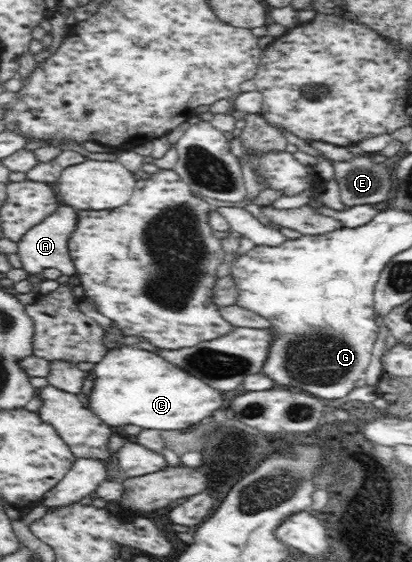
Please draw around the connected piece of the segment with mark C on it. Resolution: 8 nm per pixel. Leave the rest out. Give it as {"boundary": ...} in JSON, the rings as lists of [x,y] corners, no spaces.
{"boundary":[[[125,346],[107,350],[106,355],[94,364],[90,372],[94,375],[92,391],[87,395],[88,408],[110,427],[138,425],[142,429],[176,430],[186,429],[194,423],[200,423],[204,417],[212,415],[222,407],[224,399],[218,389],[212,388],[198,377],[178,369],[168,363],[162,355],[146,350],[145,346]]]}

